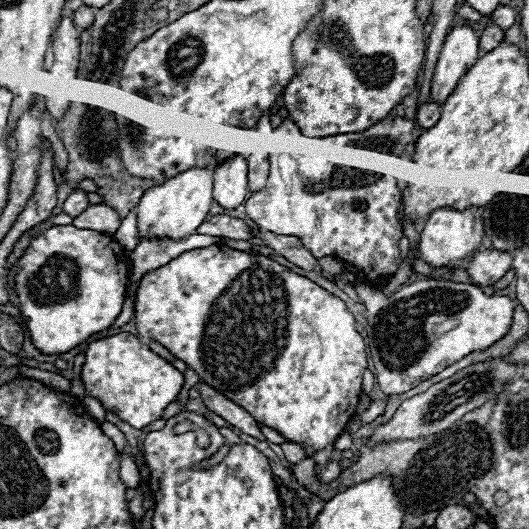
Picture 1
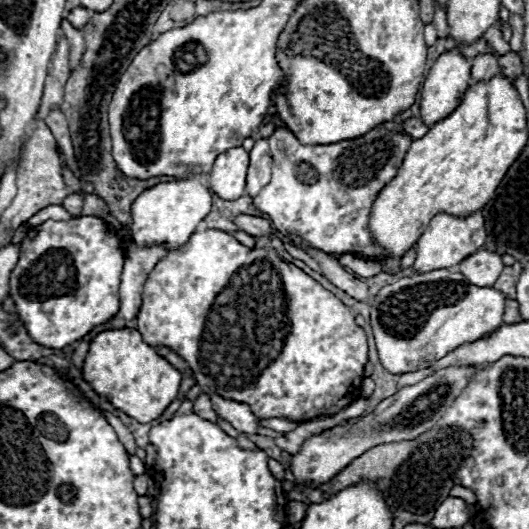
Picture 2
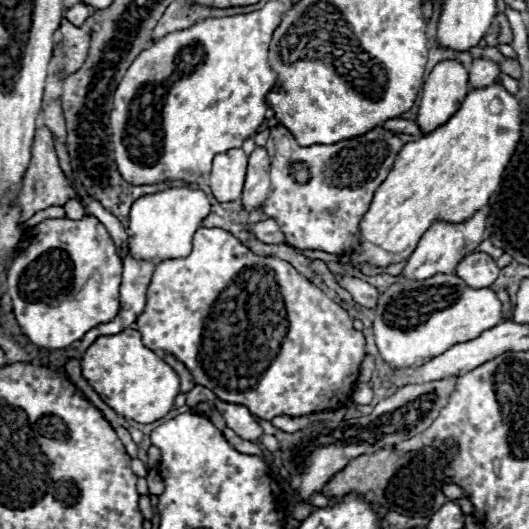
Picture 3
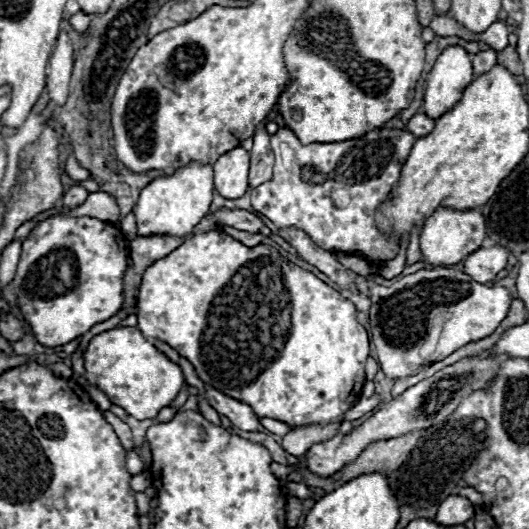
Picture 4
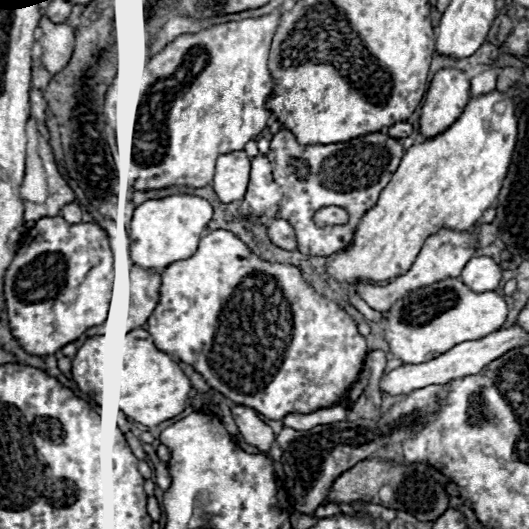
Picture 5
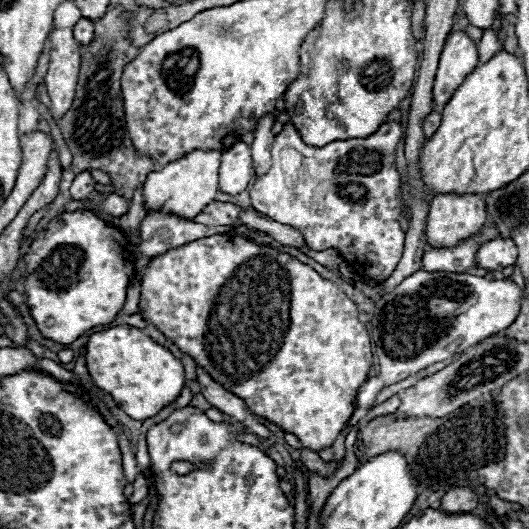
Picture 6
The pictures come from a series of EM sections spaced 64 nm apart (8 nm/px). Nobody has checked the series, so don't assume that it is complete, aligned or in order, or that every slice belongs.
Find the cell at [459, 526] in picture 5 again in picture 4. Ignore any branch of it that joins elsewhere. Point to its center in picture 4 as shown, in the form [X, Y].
[455, 511]

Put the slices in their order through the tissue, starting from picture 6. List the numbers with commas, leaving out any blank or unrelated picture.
6, 1, 4, 2, 3, 5

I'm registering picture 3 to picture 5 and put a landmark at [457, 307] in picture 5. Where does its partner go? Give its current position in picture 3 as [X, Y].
[448, 307]

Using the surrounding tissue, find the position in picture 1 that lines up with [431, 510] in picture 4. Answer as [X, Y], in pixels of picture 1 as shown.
[427, 523]

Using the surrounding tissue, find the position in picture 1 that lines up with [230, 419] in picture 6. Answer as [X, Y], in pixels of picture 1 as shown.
[229, 423]

